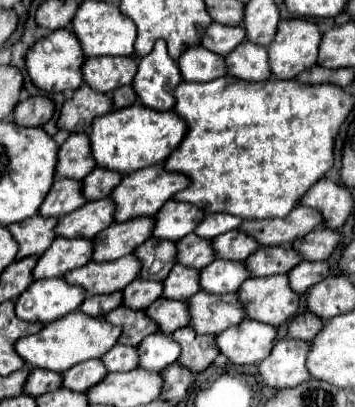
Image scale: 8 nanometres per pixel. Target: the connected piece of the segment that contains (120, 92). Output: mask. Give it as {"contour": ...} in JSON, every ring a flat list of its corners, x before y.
{"contour":[[121,86,113,92,115,108,125,108,125,106,131,106,135,102,137,102,137,98,135,98,135,90,131,90,131,86]]}

